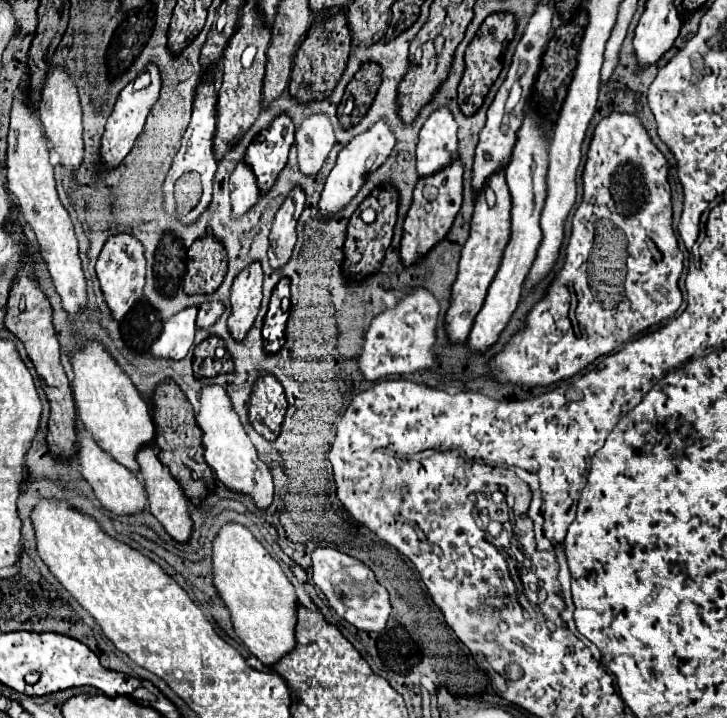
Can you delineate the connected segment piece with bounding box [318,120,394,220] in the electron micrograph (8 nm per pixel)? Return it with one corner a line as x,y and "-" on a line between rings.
384,120
376,122
368,132
356,136
348,146
344,146
342,152
338,154
336,166
332,168
332,172
324,184
324,190
322,190
322,196
318,202
320,220
330,220
340,210
344,210
352,202
352,198
360,192
360,188
364,186
366,176
384,164
384,160
390,156
392,148
394,148
394,134
388,130

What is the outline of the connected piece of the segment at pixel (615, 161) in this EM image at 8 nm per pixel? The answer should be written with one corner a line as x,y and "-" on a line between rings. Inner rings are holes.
614,112
596,126
588,148
584,198
572,218
572,236
566,248
566,262
556,280
550,284
546,298
542,298
528,314
524,334
512,338
504,352
494,358
496,378
500,382
524,386
548,386
558,380
566,380
584,370
598,356
616,350
632,336
670,318
682,304
682,292
678,288
682,260
684,256
672,230
666,158
652,144
648,132
636,116
632,118
632,114
-
598,298
620,298
620,304
614,308
604,308

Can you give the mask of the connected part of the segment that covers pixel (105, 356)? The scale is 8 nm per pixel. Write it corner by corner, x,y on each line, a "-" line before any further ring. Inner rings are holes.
88,342
78,352
74,352
70,366
74,372
72,390
82,426
92,434
94,442
102,450
106,450
132,474
138,474
140,466
136,462
136,454
154,442
154,422
148,402
138,394
130,378
98,342

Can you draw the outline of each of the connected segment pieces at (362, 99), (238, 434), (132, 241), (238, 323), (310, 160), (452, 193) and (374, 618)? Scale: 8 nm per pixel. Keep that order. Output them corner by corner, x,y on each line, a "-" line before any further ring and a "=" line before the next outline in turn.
364,64
364,68
354,76
354,80
346,88
346,92
354,96
354,110
348,116
340,118
342,128
352,128
360,122
360,118
368,112
368,106
372,104
378,86
380,86
380,66
=
204,386
200,394
200,414
196,422
202,430
202,444
204,444
204,458
210,468
216,472
216,478
232,492
246,494
254,500
256,508
266,510
272,504
274,484
270,468
258,458
256,448
252,446
244,426
238,420
238,414
232,410
230,398
222,386
=
116,234
116,236
108,238
108,242
104,244
104,248
96,260
96,276
100,280
100,290
104,294
104,302
110,308
114,320
122,320
128,314
128,310
142,298
144,268
146,268
144,248
134,236
=
252,262
242,270
232,284
230,302
232,314
228,318
228,330
234,340
244,340
252,328
262,300
262,268
258,262
=
314,114
302,122
296,132
298,164
304,176
316,176
334,146
332,124
326,114
=
456,158
444,170
418,180
416,190
414,190
414,202
404,220
404,236
400,242
402,266
406,266
406,268
414,266
420,258
424,258
424,254
428,250
432,250
432,246
436,246
436,242
442,242
444,236
448,234
448,230
462,206
462,174
464,174
462,164
=
316,548
312,554
312,580
328,598
328,604
334,612
364,632
384,630
386,620
390,616
390,600
386,588
376,580
374,572
360,560
352,556
342,556
342,552
334,548

